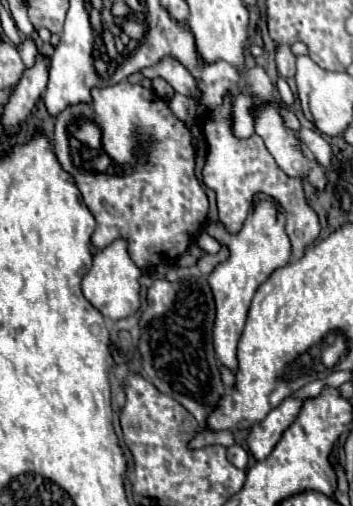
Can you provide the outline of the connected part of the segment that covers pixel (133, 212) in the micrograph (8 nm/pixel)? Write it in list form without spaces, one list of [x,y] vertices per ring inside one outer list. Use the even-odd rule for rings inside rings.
[[[121,81],[105,89],[93,89],[91,95],[93,95],[91,103],[71,105],[69,109],[59,113],[55,121],[55,145],[53,145],[57,161],[61,163],[63,171],[67,171],[73,177],[75,185],[81,191],[83,203],[87,205],[87,209],[93,213],[97,221],[95,233],[91,235],[91,245],[97,251],[101,251],[107,245],[111,245],[115,239],[125,239],[129,255],[139,269],[159,265],[159,263],[173,263],[195,241],[195,235],[205,225],[207,209],[209,209],[207,195],[195,177],[195,169],[193,169],[195,153],[193,153],[189,129],[183,121],[179,121],[177,117],[173,117],[173,113],[169,113],[169,107],[161,97],[157,97],[153,91],[141,85],[131,85],[129,81]],[[87,121],[93,121],[101,131],[101,147],[111,159],[111,167],[107,169],[107,173],[85,171],[81,167],[75,167],[73,163],[69,143],[75,131]]]

